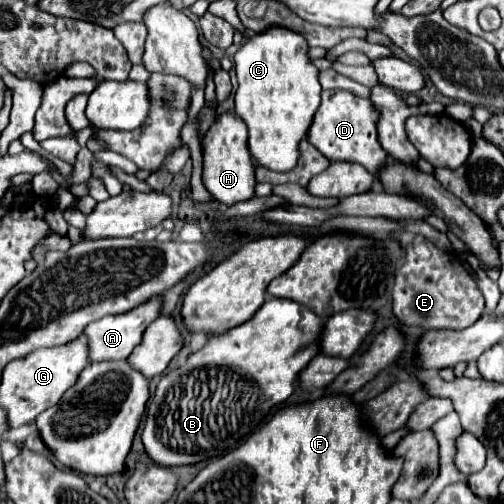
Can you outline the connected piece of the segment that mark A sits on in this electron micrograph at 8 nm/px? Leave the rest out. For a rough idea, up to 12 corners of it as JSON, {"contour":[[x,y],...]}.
{"contour":[[160,299],[84,329],[90,361],[126,359]]}

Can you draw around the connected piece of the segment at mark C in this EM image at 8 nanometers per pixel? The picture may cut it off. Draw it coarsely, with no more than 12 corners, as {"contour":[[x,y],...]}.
{"contour":[[272,25],[234,55],[258,165],[290,171],[320,105],[306,39]]}

